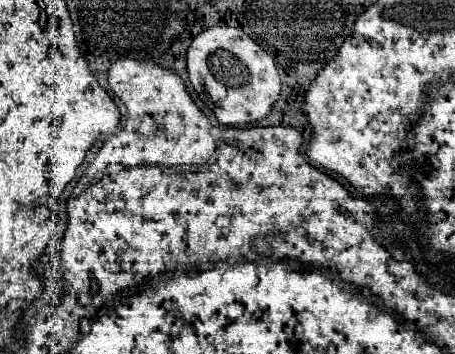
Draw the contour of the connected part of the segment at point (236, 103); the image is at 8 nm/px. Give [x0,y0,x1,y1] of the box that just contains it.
[187,27,281,125]

